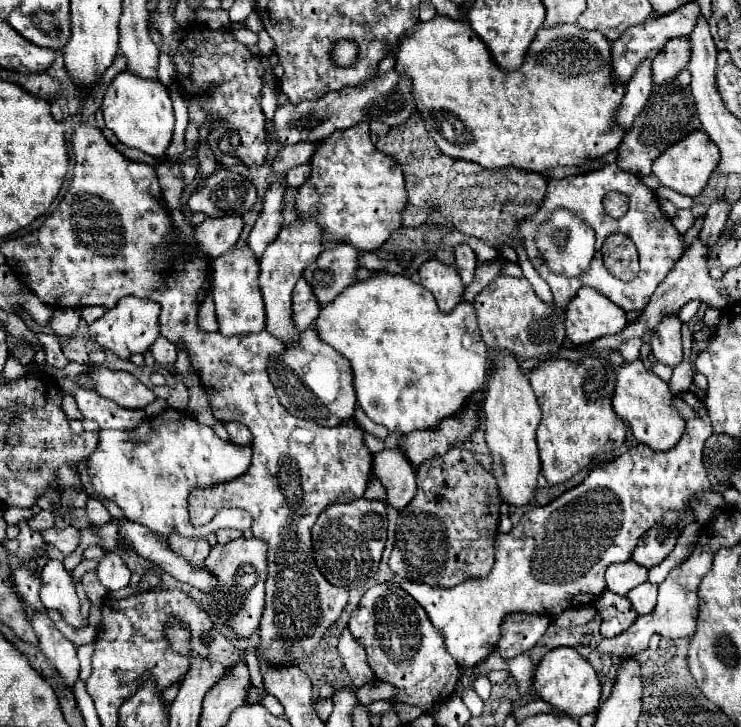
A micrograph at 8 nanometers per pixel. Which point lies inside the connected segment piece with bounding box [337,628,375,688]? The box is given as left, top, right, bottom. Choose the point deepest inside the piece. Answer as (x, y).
(354, 658)

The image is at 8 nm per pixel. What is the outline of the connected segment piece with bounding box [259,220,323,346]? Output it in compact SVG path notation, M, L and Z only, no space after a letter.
M295 220L289 224L285 230L279 232L279 236L273 240L273 244L267 246L263 256L259 258L259 288L263 292L263 302L265 302L265 326L267 332L281 338L285 346L293 346L299 340L299 330L293 320L293 306L291 306L291 292L295 282L301 278L303 270L317 260L321 252L321 232L319 226L313 220Z

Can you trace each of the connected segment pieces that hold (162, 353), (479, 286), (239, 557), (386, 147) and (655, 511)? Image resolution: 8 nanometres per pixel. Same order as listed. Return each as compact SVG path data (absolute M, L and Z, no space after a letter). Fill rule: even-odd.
M159 336L153 346L151 346L151 352L153 352L153 358L163 364L163 366L173 366L175 360L177 360L177 352L175 352L175 344L169 342L167 338Z
M489 260L489 262L479 262L477 264L477 270L475 270L475 278L473 278L473 282L469 284L469 286L465 286L465 292L463 292L463 302L473 302L475 300L475 296L491 282L491 280L495 280L499 274L501 274L501 270L503 270L503 260Z
M239 538L225 546L221 544L213 546L205 560L205 568L209 568L209 572L213 572L213 576L217 576L221 584L221 592L217 592L217 596L213 596L213 592L207 592L205 596L209 602L219 602L219 614L227 618L227 624L237 638L253 636L263 616L263 606L265 606L263 584L267 578L265 552L267 552L265 542L257 538L251 538L251 540Z
M419 114L409 116L409 120L405 120L405 124L395 126L389 130L387 136L381 136L377 140L377 150L393 156L399 166L403 168L403 176L405 176L405 190L407 190L407 204L403 208L403 226L419 226L427 220L427 210L429 208L439 208L445 218L463 234L467 236L475 236L479 240L483 240L485 244L499 248L501 244L507 246L515 246L517 242L521 242L521 234L519 234L519 220L533 216L543 200L545 188L547 188L547 180L539 174L539 172L529 172L529 170L519 170L513 166L505 166L505 168L497 168L497 170L487 170L481 168L475 162L467 162L467 160L455 160L449 158L445 154L441 154L441 150L437 148L437 144L427 136L425 124L419 118Z
M681 392L681 394L677 394L677 396L673 398L673 408L675 408L675 410L679 412L679 416L685 420L685 432L683 432L683 438L679 440L677 446L673 446L671 450L659 452L659 450L653 450L653 448L649 448L649 446L645 446L645 444L637 444L635 448L631 448L631 450L625 452L623 456L613 458L613 460L607 460L607 462L603 462L603 464L597 464L597 466L591 470L591 474L589 474L579 486L567 490L565 494L561 494L561 496L559 496L557 500L553 500L551 504L541 506L541 508L533 508L531 512L535 512L535 514L533 514L533 516L525 516L525 520L521 520L517 526L513 526L513 530L511 530L509 534L497 534L497 538L495 538L495 564L493 564L493 570L489 572L489 576L487 576L485 580L467 580L467 582L463 582L463 584L455 586L455 588L433 588L433 586L409 582L409 580L403 580L403 582L401 582L401 588L403 588L407 594L411 594L411 596L425 608L425 612L427 612L429 618L431 618L431 624L443 634L445 648L447 648L447 652L453 656L453 660L455 660L459 666L475 666L475 664L483 662L491 652L495 652L497 642L499 642L499 638L501 638L501 624L503 624L505 616L509 616L509 614L527 612L527 614L557 616L557 614L561 614L561 612L567 610L567 608L579 608L579 606L593 604L593 602L603 594L603 590L605 590L605 580L603 580L605 568L607 568L609 564L613 564L613 562L627 562L627 560L631 560L631 552L633 552L633 548L637 546L637 538L641 538L653 524L661 522L667 512L677 512L677 514L681 516L681 518L679 518L679 528L685 528L685 526L697 522L697 518L693 516L693 506L691 506L691 504L693 504L693 500L699 498L705 490L709 490L709 492L713 490L713 486L711 486L711 482L709 482L709 476L707 476L707 468L705 468L705 464L703 464L703 446L705 446L705 440L713 434L713 430L711 430L711 420L709 420L709 416L707 416L707 408L705 408L703 400L701 400L699 396L695 396L693 392ZM527 520L531 520L531 532L525 530L525 522L527 522Z

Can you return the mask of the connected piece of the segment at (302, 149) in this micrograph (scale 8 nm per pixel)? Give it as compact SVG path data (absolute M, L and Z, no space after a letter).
M301 142L301 144L295 144L295 146L285 146L285 148L279 150L275 160L271 162L271 168L273 168L275 174L285 174L293 166L307 164L313 150L315 150L315 144L309 144L309 142Z

